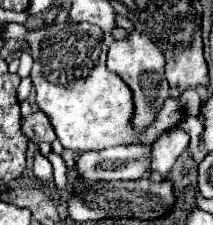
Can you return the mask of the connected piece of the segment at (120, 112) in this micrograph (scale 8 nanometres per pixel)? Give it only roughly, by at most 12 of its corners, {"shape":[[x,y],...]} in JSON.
{"shape":[[86,22],[28,32],[36,104],[74,152],[154,142],[166,98],[134,132],[132,90]]}

